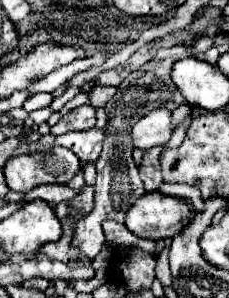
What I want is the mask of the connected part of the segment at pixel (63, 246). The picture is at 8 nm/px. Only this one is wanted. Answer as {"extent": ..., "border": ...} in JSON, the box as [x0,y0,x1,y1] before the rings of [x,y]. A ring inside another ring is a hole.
{"extent":[39,234,91,266],"border":[[[63,234],[61,240],[57,242],[51,242],[51,244],[44,244],[39,248],[39,254],[47,254],[49,258],[53,260],[61,260],[65,264],[85,264],[89,266],[91,264],[91,258],[83,256],[77,248],[71,246],[71,240],[73,240],[73,234]]]}

